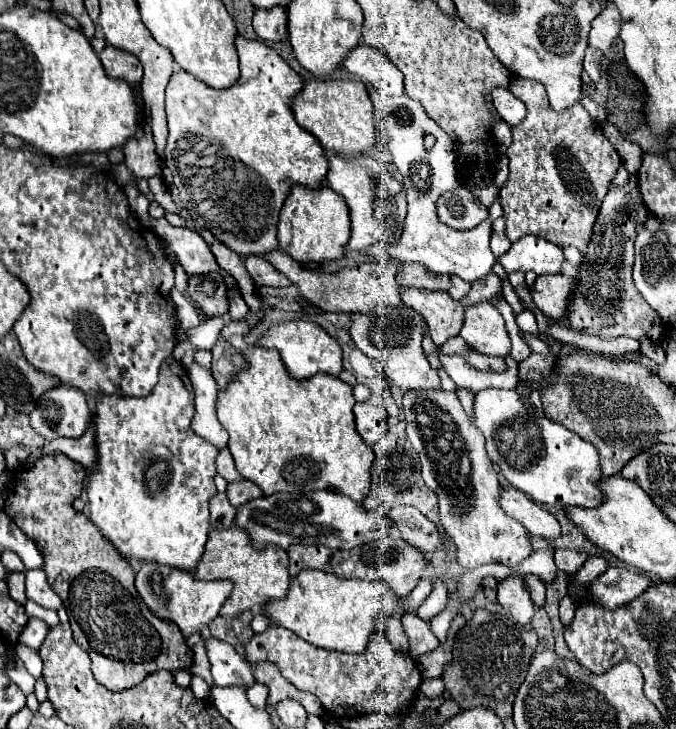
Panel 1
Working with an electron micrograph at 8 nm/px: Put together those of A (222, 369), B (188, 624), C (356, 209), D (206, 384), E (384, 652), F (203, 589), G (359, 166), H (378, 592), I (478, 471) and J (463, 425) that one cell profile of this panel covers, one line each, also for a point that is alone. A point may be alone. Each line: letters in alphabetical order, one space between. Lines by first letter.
A
B F
C G
D
E
H
I J

